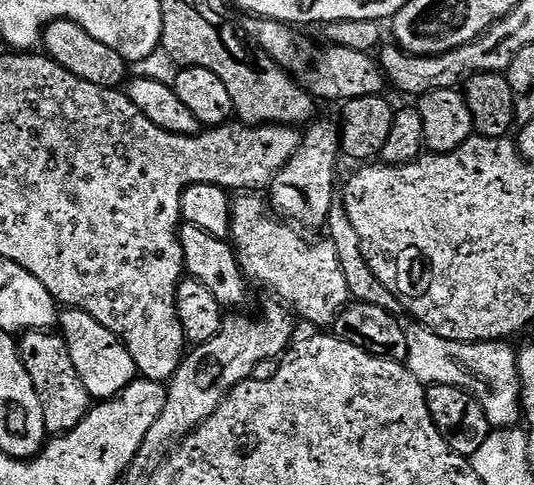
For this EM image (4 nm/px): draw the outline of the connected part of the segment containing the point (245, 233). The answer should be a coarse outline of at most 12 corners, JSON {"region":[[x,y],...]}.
{"region":[[260,195],[233,200],[242,272],[314,329],[351,303],[327,238]]}

